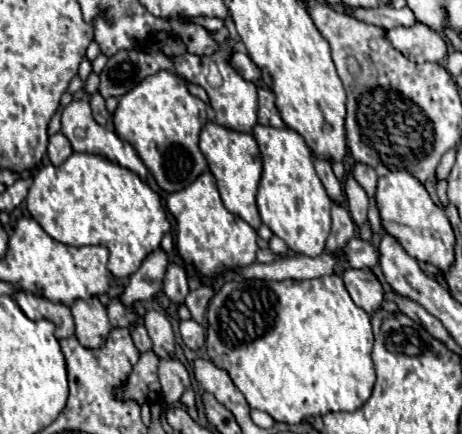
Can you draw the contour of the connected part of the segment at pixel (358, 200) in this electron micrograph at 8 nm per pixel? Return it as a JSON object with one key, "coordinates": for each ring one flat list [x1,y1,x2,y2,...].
{"coordinates":[[348,175,344,181,344,195,346,195,346,203,348,203,354,223,358,227,362,227,366,223,366,213,368,213,370,201,368,201,368,195,362,189,362,185,352,175]]}

